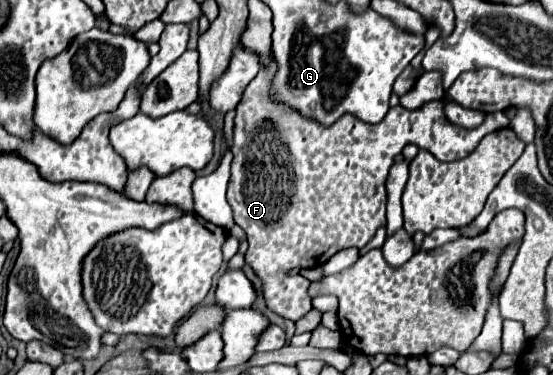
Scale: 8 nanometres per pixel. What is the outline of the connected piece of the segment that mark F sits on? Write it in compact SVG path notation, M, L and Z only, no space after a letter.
M273 53L265 65L259 57L259 73L247 85L243 99L235 109L235 127L233 127L233 163L231 163L231 181L227 189L227 201L233 209L235 223L245 229L249 249L245 253L247 265L263 279L263 297L267 307L277 315L297 321L311 309L311 297L307 295L309 281L303 275L287 275L295 267L317 267L323 265L331 255L343 247L359 245L365 247L377 233L379 227L387 225L385 207L387 207L387 189L385 181L389 169L395 163L395 157L403 151L407 143L415 143L420 149L435 153L441 161L455 161L473 151L473 147L491 131L505 129L509 119L499 113L489 113L483 125L477 129L463 129L445 119L443 103L431 101L423 107L411 111L401 105L391 107L385 119L377 125L363 123L351 113L341 115L333 125L321 125L319 121L301 115L293 107L275 103L271 99L271 87L277 73L277 61Z

